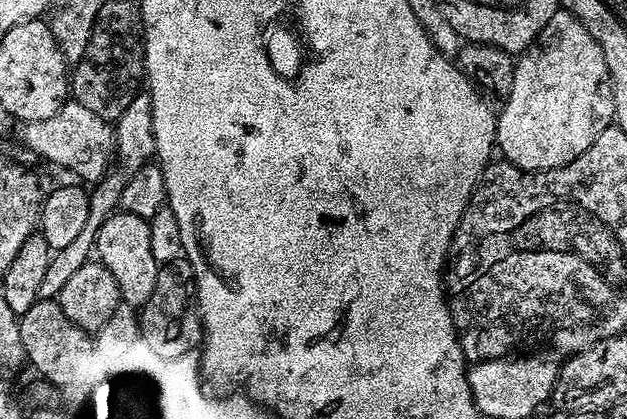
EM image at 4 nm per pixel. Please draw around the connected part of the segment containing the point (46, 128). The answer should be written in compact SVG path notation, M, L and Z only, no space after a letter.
M72 98L55 114L55 118L45 118L43 122L25 124L25 144L37 156L42 156L49 164L58 164L69 172L74 172L78 181L92 186L110 171L117 151L115 128L110 121L91 114L84 106Z

